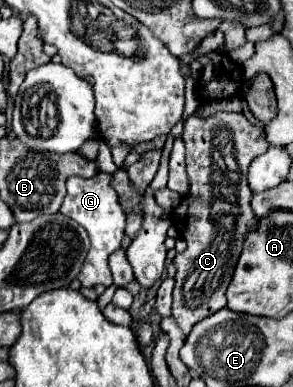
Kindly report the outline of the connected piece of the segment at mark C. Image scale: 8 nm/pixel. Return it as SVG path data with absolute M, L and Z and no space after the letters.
M218 111L212 117L190 115L182 133L186 145L188 195L174 207L176 229L186 241L186 251L176 255L176 287L172 317L188 335L194 323L226 307L226 289L236 269L248 231L256 231L256 217L250 209L252 191L248 187L248 167L252 159L268 149L264 131L250 125L242 113Z

